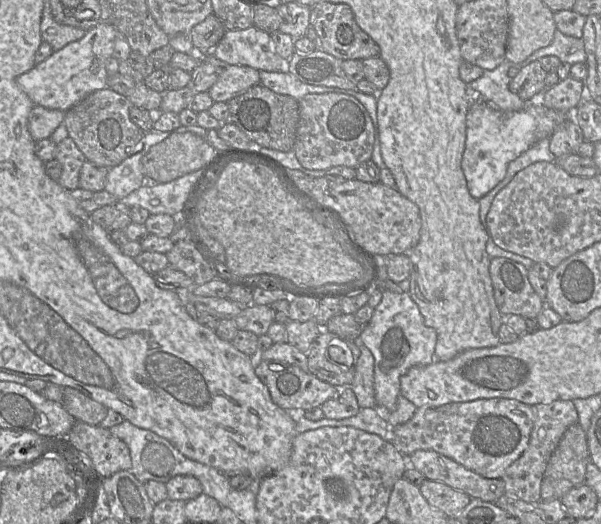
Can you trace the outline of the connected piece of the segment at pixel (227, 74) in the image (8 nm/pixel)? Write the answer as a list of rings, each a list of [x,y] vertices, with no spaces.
[[[214,55],[201,56],[216,70],[217,81],[208,90],[214,102],[228,102],[233,97],[260,83],[259,71],[250,66],[230,65]]]

